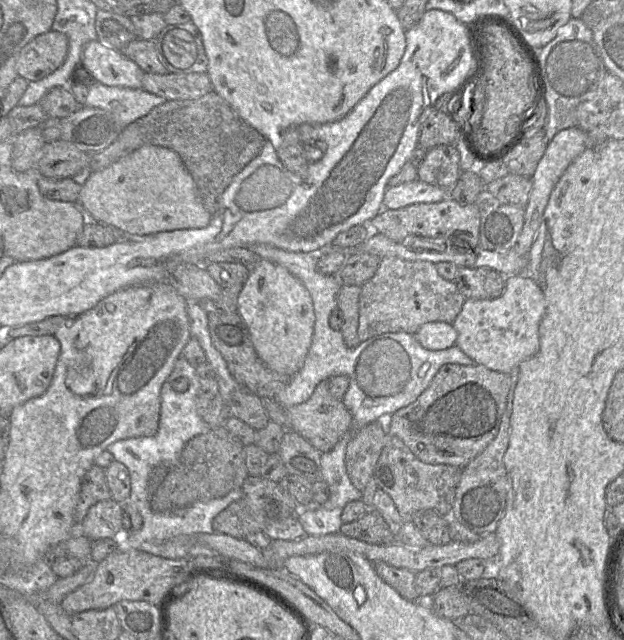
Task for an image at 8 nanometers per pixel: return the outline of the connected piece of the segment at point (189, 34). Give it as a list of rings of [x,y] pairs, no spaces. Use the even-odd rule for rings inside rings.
[[[195,24],[167,25],[154,39],[159,60],[169,73],[206,73],[208,58]]]

